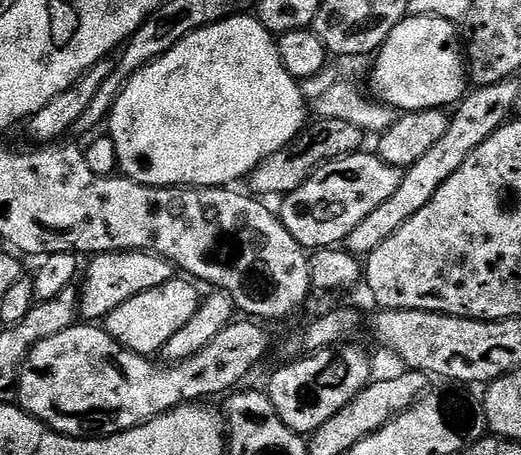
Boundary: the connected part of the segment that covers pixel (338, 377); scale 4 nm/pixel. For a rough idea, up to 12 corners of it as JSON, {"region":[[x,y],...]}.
{"region":[[329,347],[284,365],[270,403],[311,435],[373,380],[360,349]]}

